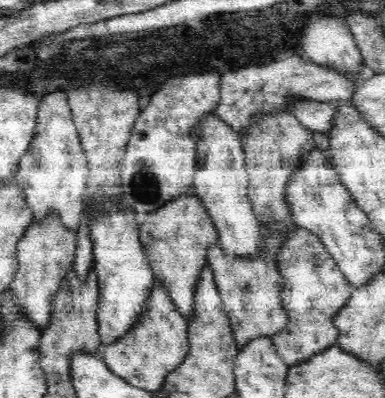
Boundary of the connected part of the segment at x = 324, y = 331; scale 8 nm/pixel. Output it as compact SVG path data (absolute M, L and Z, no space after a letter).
M296 226L288 234L285 244L278 252L277 264L282 279L284 279L281 290L282 309L288 316L288 322L284 330L272 336L273 344L278 355L282 355L283 360L289 364L289 367L298 366L298 363L306 362L307 358L337 343L339 331L333 324L333 317L346 306L348 299L351 298L351 294L354 292L354 287L350 285L334 257L330 256L329 250L326 250L321 238L302 227Z

